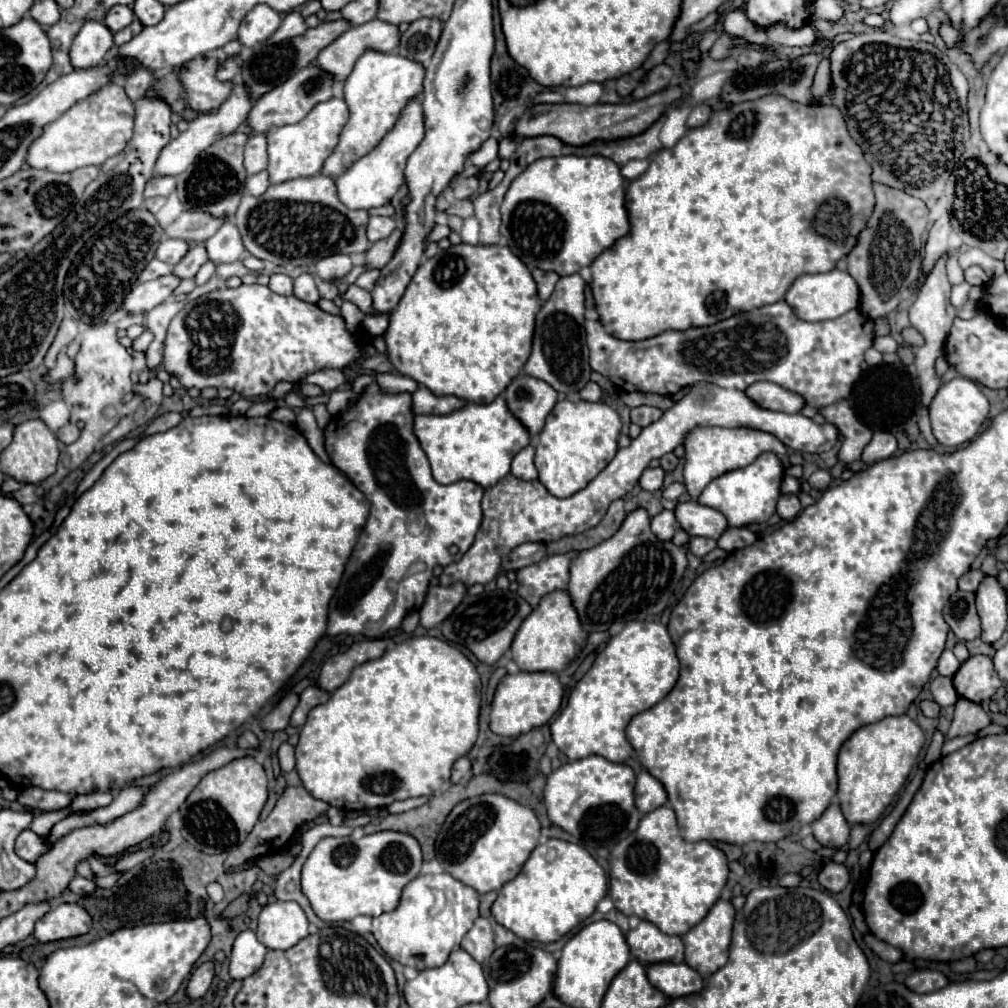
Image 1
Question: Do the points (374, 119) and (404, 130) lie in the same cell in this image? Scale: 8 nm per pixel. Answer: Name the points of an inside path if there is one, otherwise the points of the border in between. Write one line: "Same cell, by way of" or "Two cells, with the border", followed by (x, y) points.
Two cells, with the border (334, 178), (346, 172), (356, 160), (371, 152), (380, 143), (380, 140), (394, 128), (406, 106), (411, 101), (420, 100)

